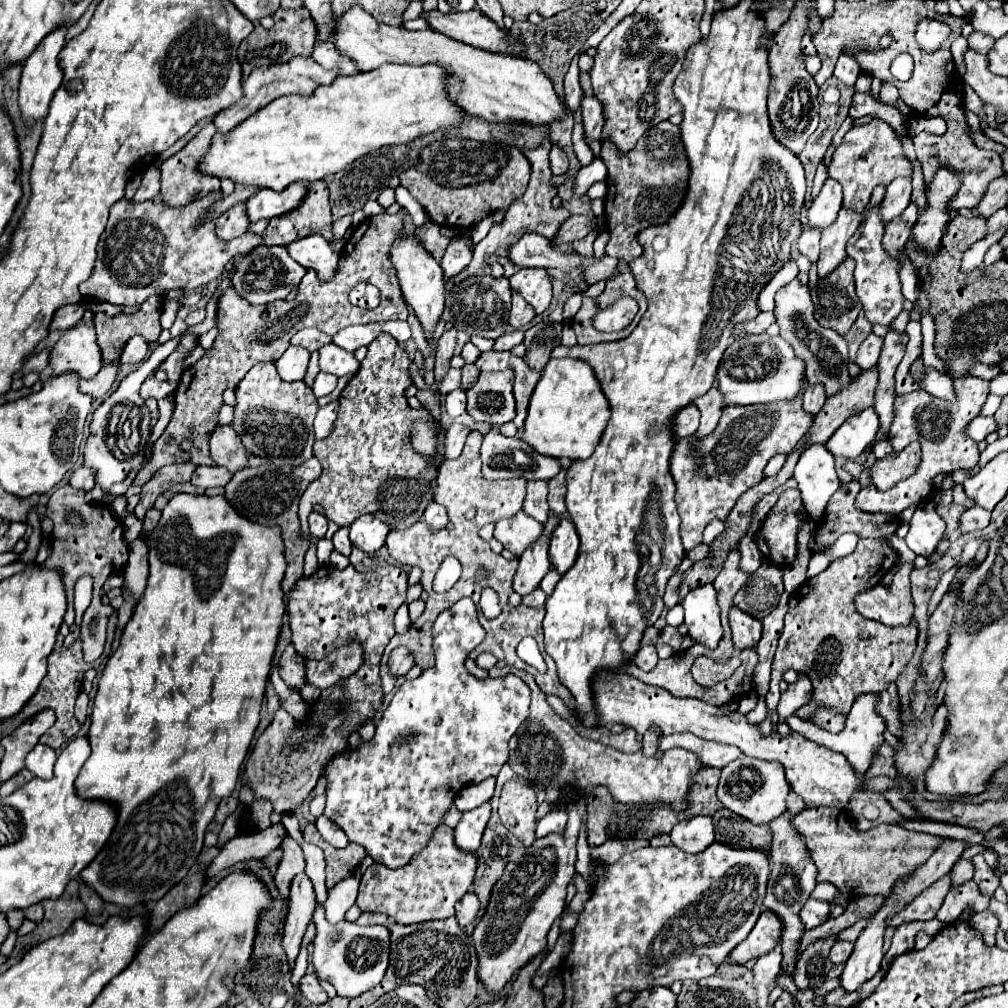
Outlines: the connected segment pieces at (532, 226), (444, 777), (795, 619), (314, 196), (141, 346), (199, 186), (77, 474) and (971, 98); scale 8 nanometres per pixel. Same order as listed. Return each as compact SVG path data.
M545 138L545 142L541 142L541 146L537 148L521 148L521 152L525 154L525 158L531 164L531 180L529 186L525 190L525 194L521 198L517 198L517 202L513 202L513 206L507 208L507 216L503 220L503 224L493 226L491 232L487 234L487 238L483 238L477 246L475 246L475 254L471 260L471 266L461 272L459 276L455 276L453 280L447 282L447 290L451 290L451 286L463 278L469 278L473 274L477 274L481 270L481 266L485 266L485 258L489 254L499 254L499 256L507 256L507 248L513 246L513 242L517 242L521 238L521 234L525 232L545 232L545 238L553 240L557 236L557 230L561 228L561 222L565 222L565 218L569 218L569 212L565 208L553 208L551 206L551 198L553 198L553 188L549 186L551 180L551 170L549 170L549 150L551 150L551 140Z
M461 598L459 602L455 602L449 610L441 612L437 622L433 624L433 648L435 648L435 660L437 664L429 670L425 670L419 678L415 680L405 680L399 690L395 692L391 704L387 706L387 710L383 712L383 718L379 720L377 724L377 732L375 732L375 738L367 744L361 744L359 750L355 752L345 752L341 756L335 756L327 768L325 768L325 776L327 776L327 806L325 806L325 816L335 822L349 838L349 842L355 842L359 846L365 848L367 856L373 858L373 862L377 864L383 864L383 866L391 866L391 870L397 870L405 864L409 864L409 860L419 854L427 844L429 844L429 838L433 836L433 830L437 826L443 824L443 816L445 812L453 806L453 798L457 796L457 792L465 786L471 786L471 784L479 784L491 776L497 776L501 766L507 762L509 758L509 738L517 732L517 728L527 720L529 716L529 702L531 702L531 692L527 688L527 684L519 678L519 676L513 676L513 674L507 674L503 678L497 678L497 680L491 680L491 678L485 678L485 680L479 680L475 676L471 676L467 670L465 670L465 658L467 654L477 646L481 644L481 640L485 638L485 630L481 628L481 624L477 622L477 608L475 604L469 600L469 598Z
M885 538L859 540L857 550L845 558L833 560L819 576L807 580L807 594L785 614L785 628L773 660L771 682L767 692L769 712L779 702L779 680L789 668L805 670L813 682L813 700L797 710L801 720L813 720L813 710L833 706L839 714L847 714L857 696L881 692L887 682L897 680L903 666L915 650L917 628L909 626L883 626L881 622L867 620L855 612L855 594L877 586L885 576L885 554L895 554Z
M321 180L309 184L309 192L297 210L279 218L271 218L267 230L261 236L267 246L287 246L289 242L311 234L321 234L329 244L337 242L331 232L329 190Z
M133 336L123 354L121 354L121 364L135 364L135 362L141 362L145 356L147 356L147 350L149 350L149 344L145 342L145 338L141 336Z
M207 124L181 152L177 152L175 156L167 158L163 162L163 168L161 168L161 200L171 206L171 208L177 208L177 206L187 206L189 202L195 202L197 198L203 198L211 192L217 192L219 190L219 180L213 178L213 176L203 176L197 166L199 166L199 160L201 156L207 152L209 148L209 142L213 138L213 124Z
M87 466L77 468L77 470L73 472L69 484L71 484L73 488L77 488L77 490L83 490L83 492L93 490L93 486L95 486L95 470L91 470L91 468L87 468Z
M964 85L964 107L970 111L977 111L977 115L987 119L982 106L983 102L976 92L968 85Z

